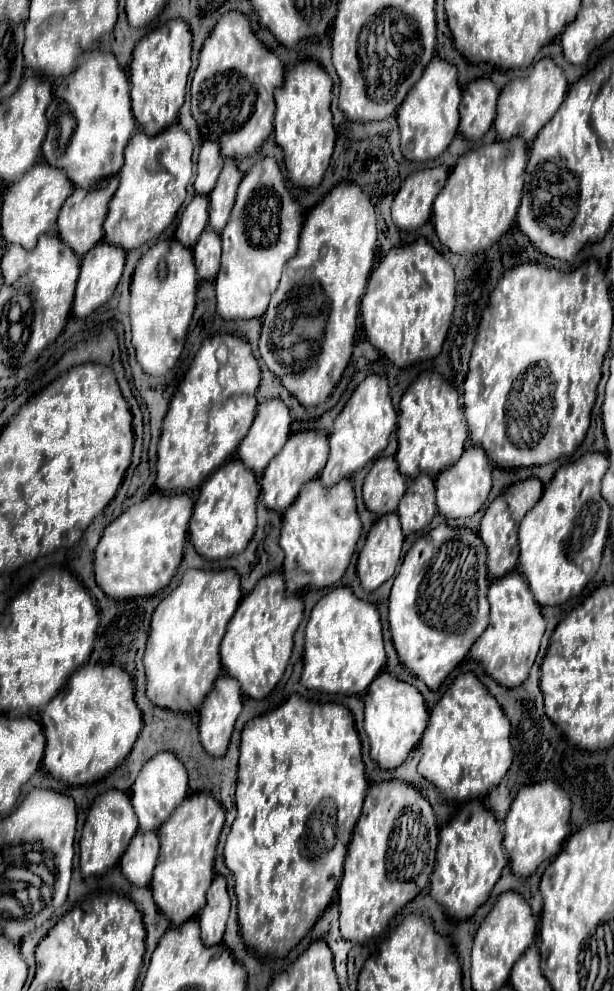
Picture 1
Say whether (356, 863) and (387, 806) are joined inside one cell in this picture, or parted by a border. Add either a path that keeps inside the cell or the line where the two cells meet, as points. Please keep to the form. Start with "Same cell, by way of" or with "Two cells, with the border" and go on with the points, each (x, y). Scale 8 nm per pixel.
Same cell, by way of (354, 860), (363, 849), (367, 840)

